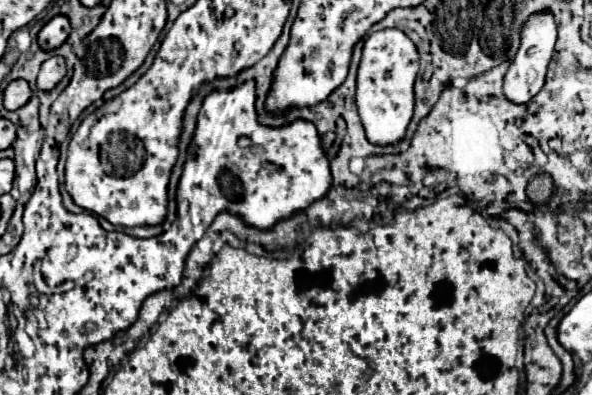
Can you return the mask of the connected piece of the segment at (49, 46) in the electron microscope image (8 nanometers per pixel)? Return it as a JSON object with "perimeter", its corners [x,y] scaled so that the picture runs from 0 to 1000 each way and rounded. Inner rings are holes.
{"perimeter":[[[93,41],[86,56],[79,56],[69,71],[63,106],[66,106],[69,127],[93,127],[117,96],[117,81],[120,81],[117,46],[113,41]]]}

